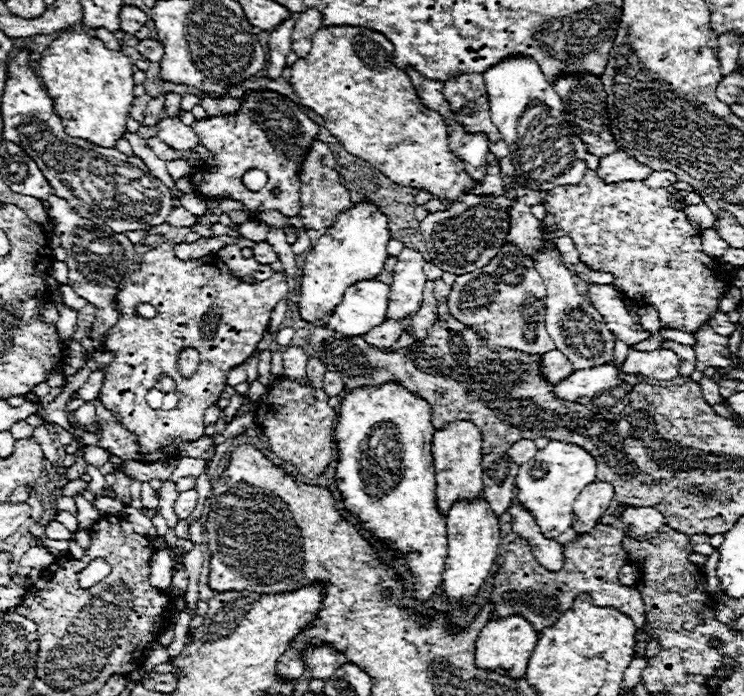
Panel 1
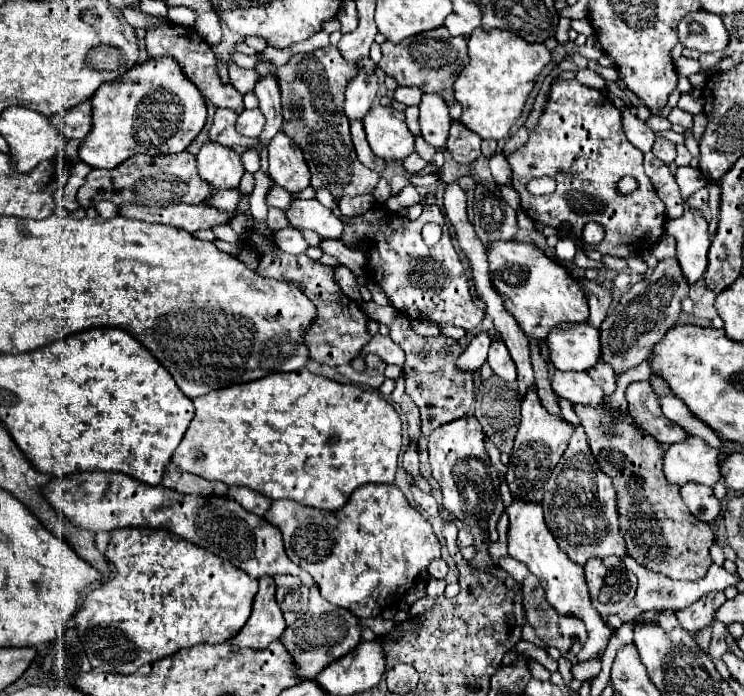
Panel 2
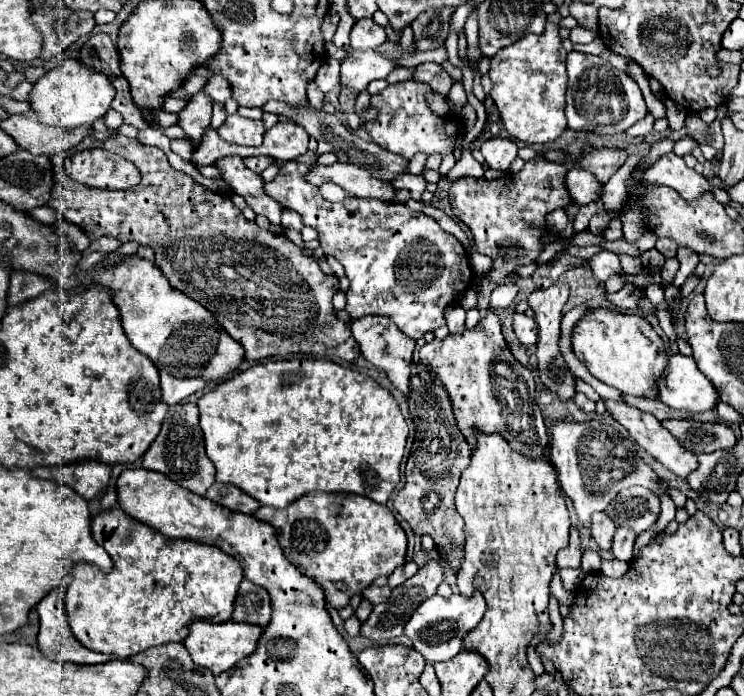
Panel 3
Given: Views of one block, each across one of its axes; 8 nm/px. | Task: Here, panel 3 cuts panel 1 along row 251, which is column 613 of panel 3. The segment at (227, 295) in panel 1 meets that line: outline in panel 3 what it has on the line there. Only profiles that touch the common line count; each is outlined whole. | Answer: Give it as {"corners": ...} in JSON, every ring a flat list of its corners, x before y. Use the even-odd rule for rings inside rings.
{"corners":[[614,148,614,150,592,150,588,156,582,156,580,168,592,172,602,184,608,182,608,178,624,164,628,152,624,148]]}

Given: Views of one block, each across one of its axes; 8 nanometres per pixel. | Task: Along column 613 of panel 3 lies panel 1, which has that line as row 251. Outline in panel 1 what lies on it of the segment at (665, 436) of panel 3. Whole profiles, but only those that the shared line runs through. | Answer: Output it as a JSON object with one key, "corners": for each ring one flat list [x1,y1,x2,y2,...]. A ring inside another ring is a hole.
{"corners":[[404,248,398,254,398,262,394,268,394,282,390,284,388,292,388,320,402,320,406,316,414,316,420,302,422,302,422,290,426,284,426,276,422,266,426,260,420,256,420,252]]}

